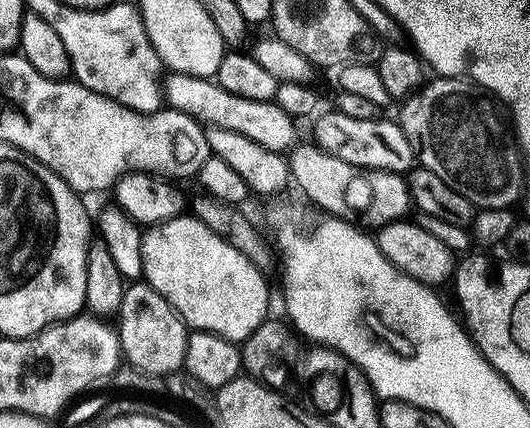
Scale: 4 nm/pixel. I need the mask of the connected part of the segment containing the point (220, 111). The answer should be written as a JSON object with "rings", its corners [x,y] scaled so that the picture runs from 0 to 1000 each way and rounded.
{"rings":[[[317,168],[313,178],[313,243],[330,259],[360,273],[368,285],[400,301],[443,306],[447,315],[462,315],[517,353],[542,353],[558,336],[558,285],[525,243],[440,222],[387,180],[358,180],[347,171],[326,168]]]}

